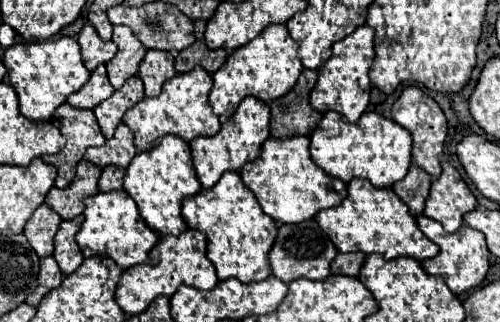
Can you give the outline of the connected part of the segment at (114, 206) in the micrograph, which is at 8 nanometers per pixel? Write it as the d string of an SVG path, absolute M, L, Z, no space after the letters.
M126 191L96 193L92 197L86 197L84 203L84 223L76 233L76 243L80 245L84 257L106 255L112 257L122 269L148 261L148 253L158 243L158 235L142 221L134 199Z

